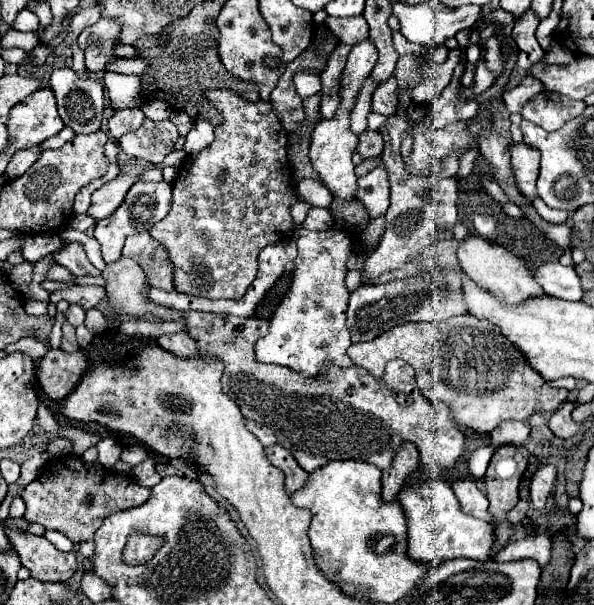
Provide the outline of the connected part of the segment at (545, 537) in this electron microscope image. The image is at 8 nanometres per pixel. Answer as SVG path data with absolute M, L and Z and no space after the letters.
M541 532L541 534L527 536L523 540L507 544L495 556L495 560L499 560L499 562L523 560L523 558L533 558L543 568L551 558L551 534L549 532Z

